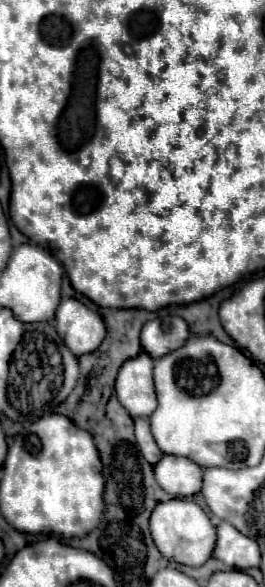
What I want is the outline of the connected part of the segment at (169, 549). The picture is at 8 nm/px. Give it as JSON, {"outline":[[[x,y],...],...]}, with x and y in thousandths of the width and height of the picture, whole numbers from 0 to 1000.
{"outline":[[[657,848],[634,855],[604,855],[566,879],[566,906],[581,927],[596,930],[619,951],[664,954],[672,961],[702,961],[702,964],[762,964],[800,947],[800,937],[815,930],[808,893],[740,855],[709,855],[709,852]]]}

